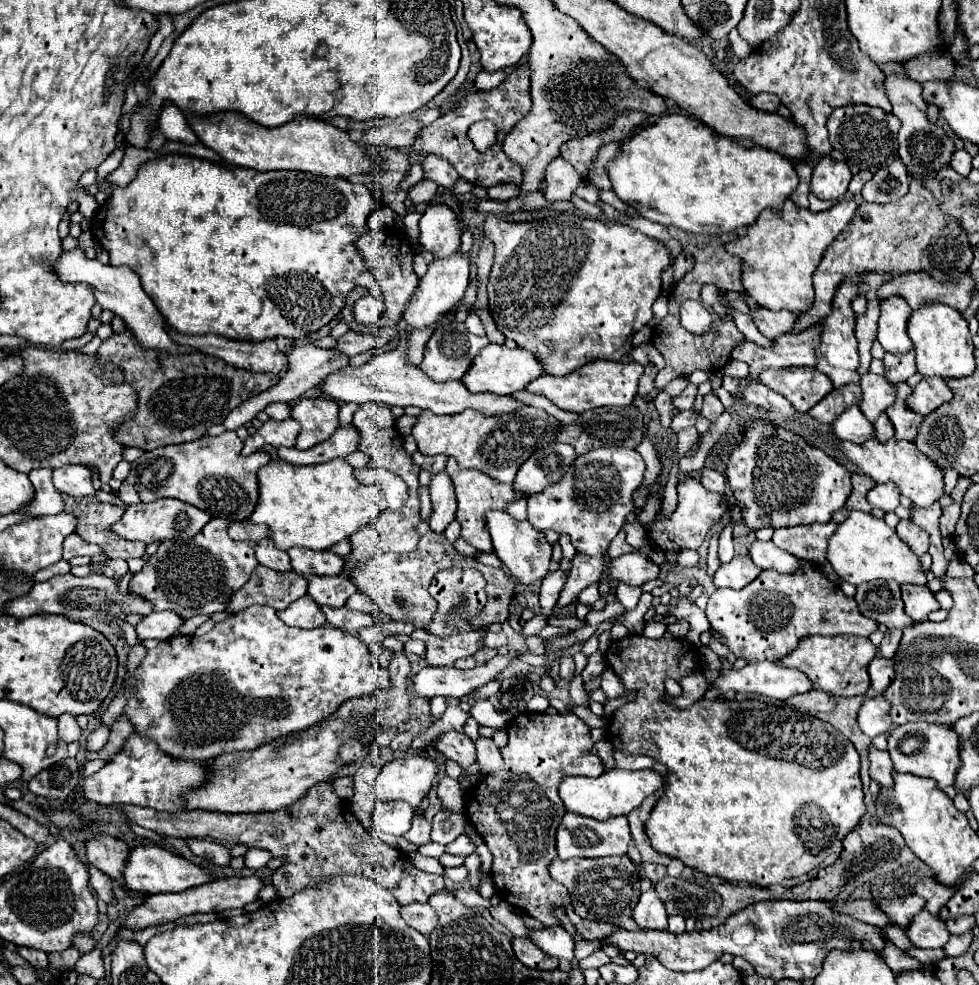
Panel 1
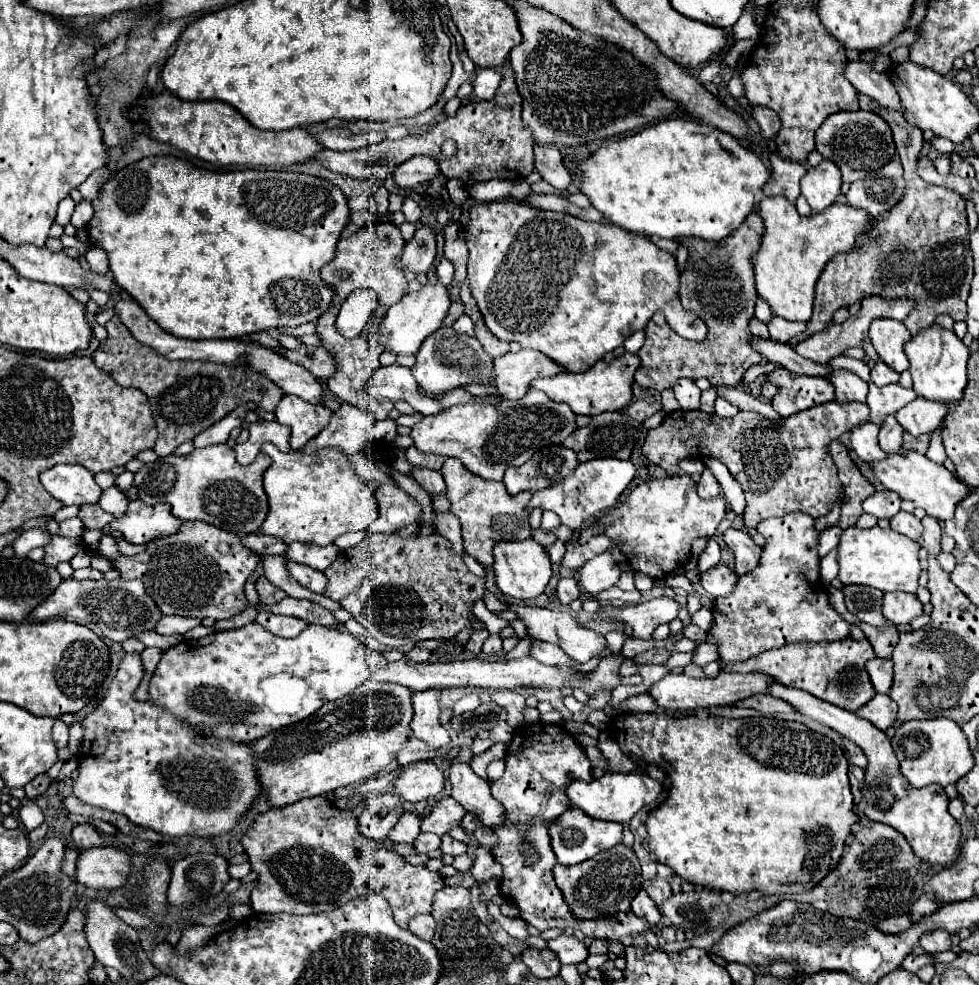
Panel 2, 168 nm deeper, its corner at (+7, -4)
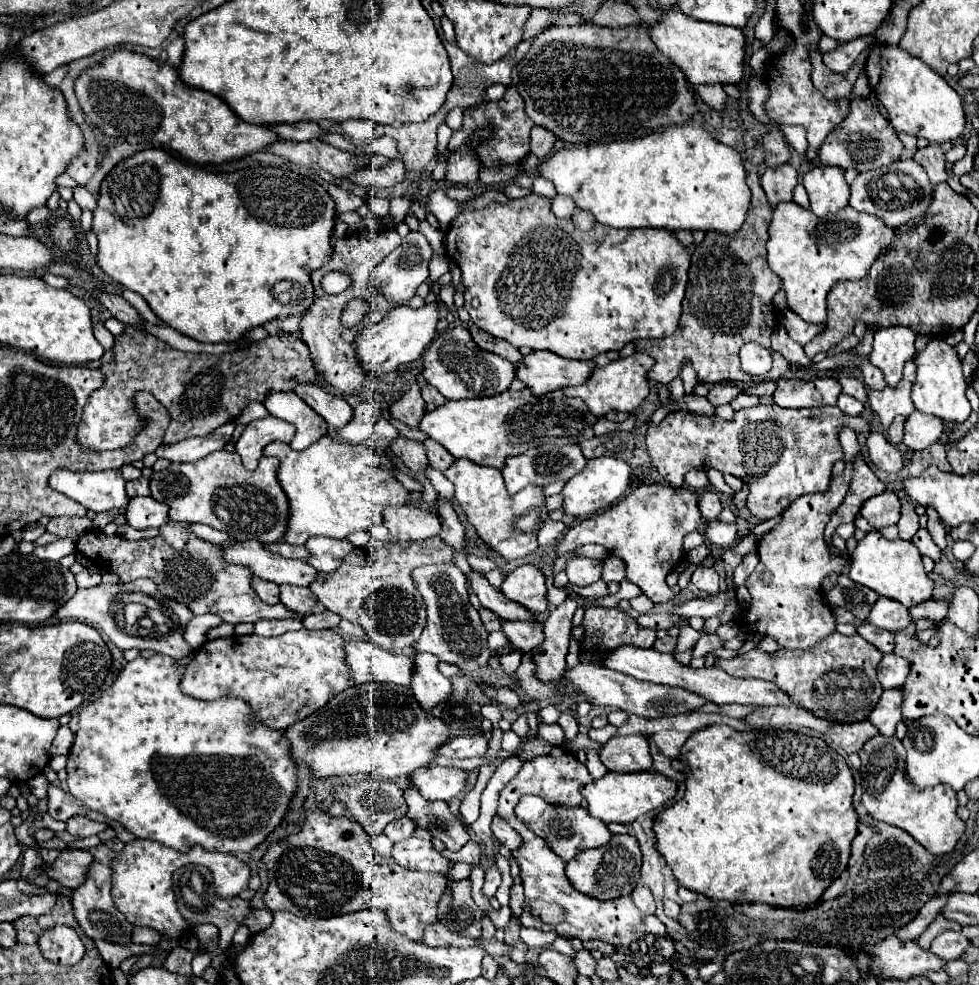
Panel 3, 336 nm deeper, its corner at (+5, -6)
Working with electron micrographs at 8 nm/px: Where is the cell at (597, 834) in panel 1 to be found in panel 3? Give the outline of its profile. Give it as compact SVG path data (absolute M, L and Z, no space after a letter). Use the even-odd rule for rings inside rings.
M525 796L517 804L517 818L521 822L525 822L525 826L531 832L539 834L549 844L549 848L557 856L561 856L565 862L569 862L571 858L575 858L583 850L603 846L603 844L607 844L611 840L611 832L607 830L607 826L603 822L599 822L597 818L591 818L589 812L583 806L547 804L539 796Z

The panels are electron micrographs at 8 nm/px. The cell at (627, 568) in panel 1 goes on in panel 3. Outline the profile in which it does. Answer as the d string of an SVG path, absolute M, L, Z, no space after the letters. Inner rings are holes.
M573 554L571 558L567 558L565 572L571 584L589 586L601 578L601 562L581 554Z

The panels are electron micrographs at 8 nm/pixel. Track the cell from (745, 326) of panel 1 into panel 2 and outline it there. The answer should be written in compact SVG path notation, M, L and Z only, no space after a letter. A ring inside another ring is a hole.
M751 336L749 338L753 350L757 350L763 358L767 358L769 362L777 364L777 366L785 366L791 368L793 372L803 372L803 374L811 374L811 376L827 376L829 366L819 366L813 364L801 356L797 356L797 352L789 346L789 344L779 344L775 340L763 340L759 336Z

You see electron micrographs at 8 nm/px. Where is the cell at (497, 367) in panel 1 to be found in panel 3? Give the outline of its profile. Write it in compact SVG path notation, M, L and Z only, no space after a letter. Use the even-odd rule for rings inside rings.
M539 350L525 356L523 362L517 364L517 378L523 380L533 394L545 394L547 390L559 390L587 382L595 368L595 360L571 362L553 352Z

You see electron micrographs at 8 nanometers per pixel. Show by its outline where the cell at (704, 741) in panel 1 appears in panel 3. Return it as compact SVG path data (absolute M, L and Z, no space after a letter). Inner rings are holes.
M713 724L705 730L693 732L689 740L685 742L681 756L681 762L689 766L687 776L687 790L681 802L673 804L671 808L665 808L657 814L653 830L659 840L659 854L667 860L667 866L673 870L673 876L677 882L693 892L699 892L713 900L727 900L731 904L747 902L747 904L769 904L775 908L807 908L811 904L817 904L823 896L825 888L831 886L833 880L839 878L839 874L847 868L849 854L851 854L851 842L857 836L857 812L851 806L853 796L853 776L849 766L845 764L843 756L839 752L833 752L823 740L797 734L797 732L737 732L727 724ZM784 774L811 774L811 781L803 778L794 778Z

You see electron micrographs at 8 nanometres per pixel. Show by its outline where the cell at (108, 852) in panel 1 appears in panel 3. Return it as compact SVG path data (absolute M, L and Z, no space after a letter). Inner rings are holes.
M73 816L65 824L67 824L67 832L73 834L73 836L77 836L77 838L93 836L93 834L99 834L101 830L107 828L105 822L95 822L91 818L87 818L87 816Z

